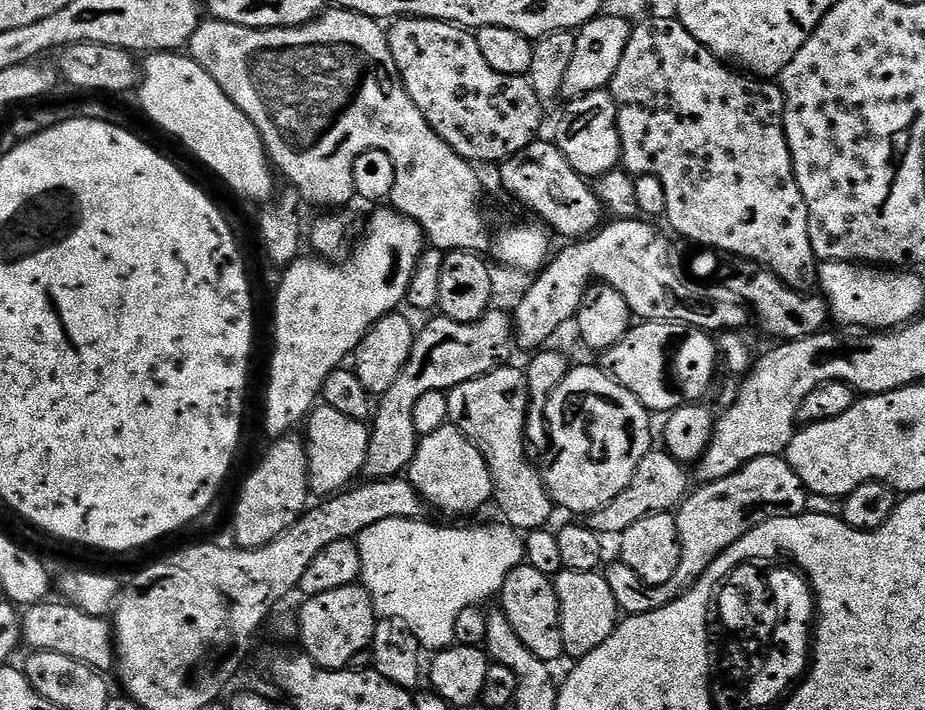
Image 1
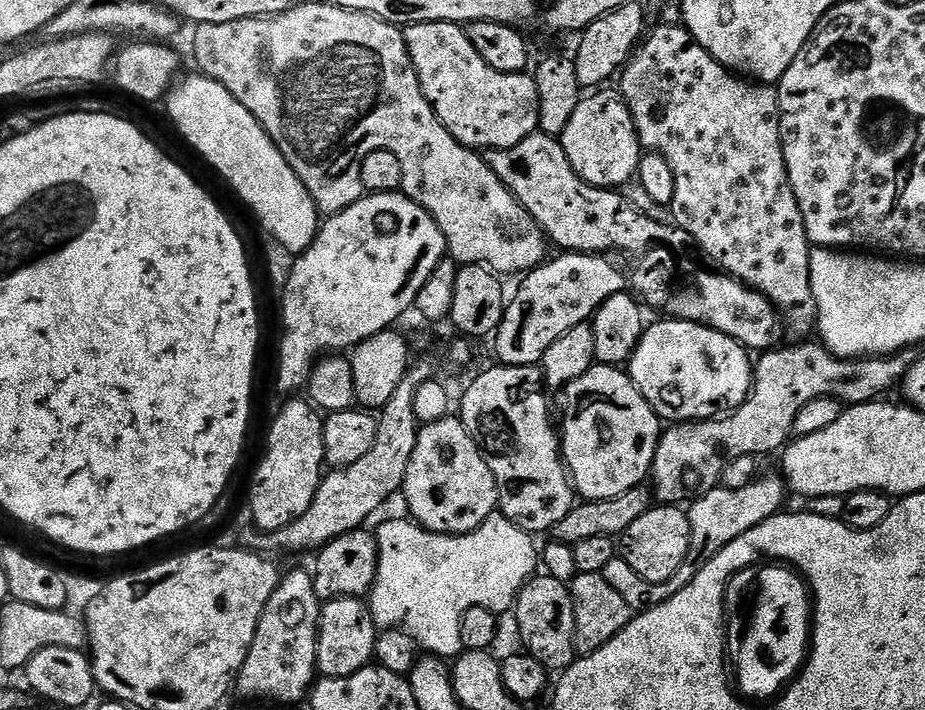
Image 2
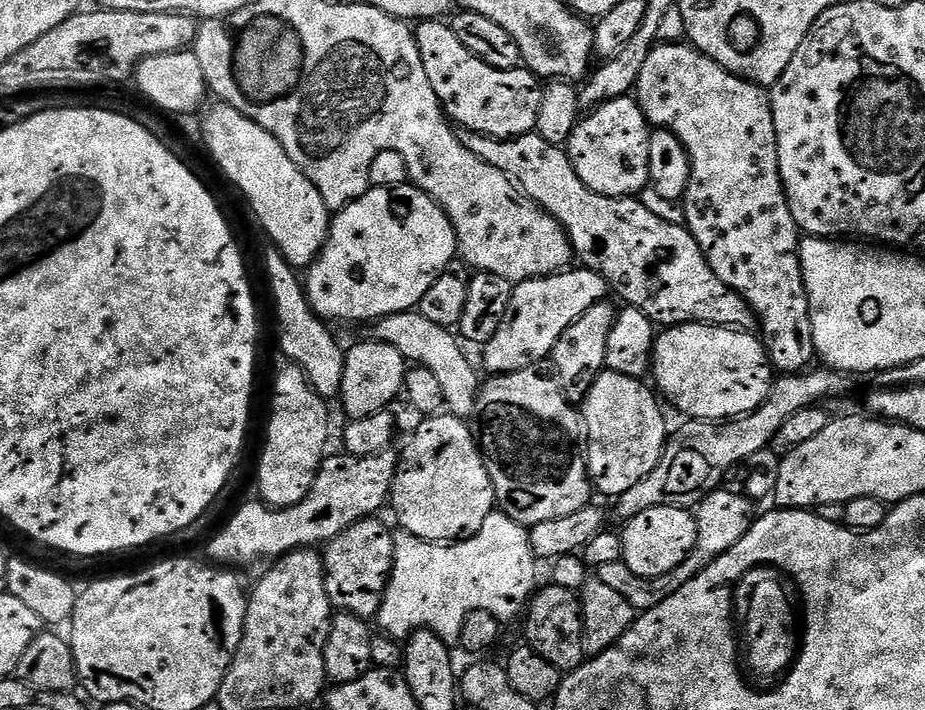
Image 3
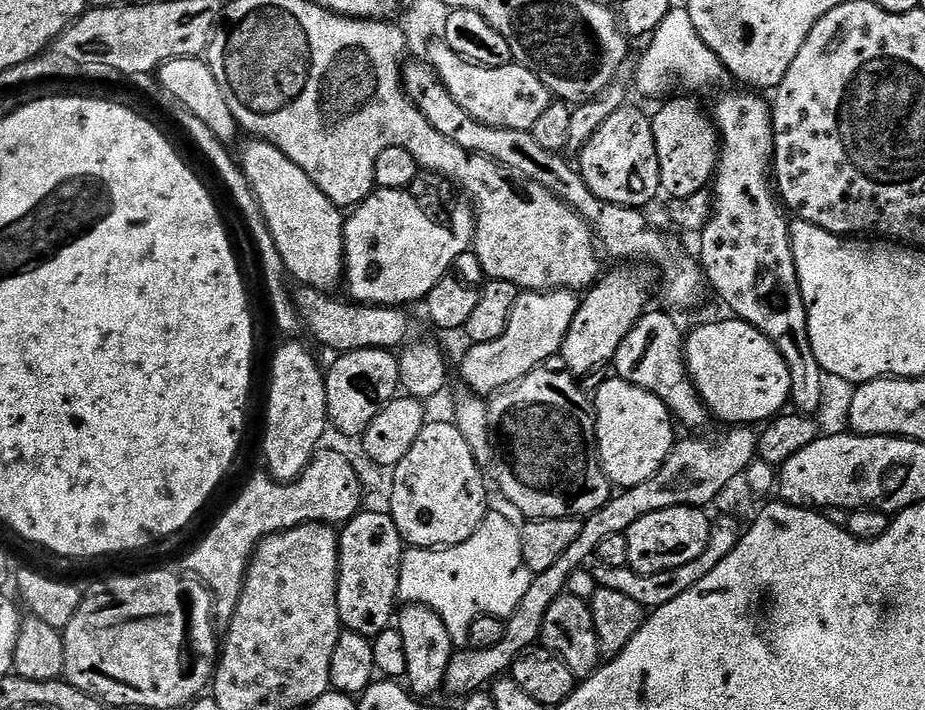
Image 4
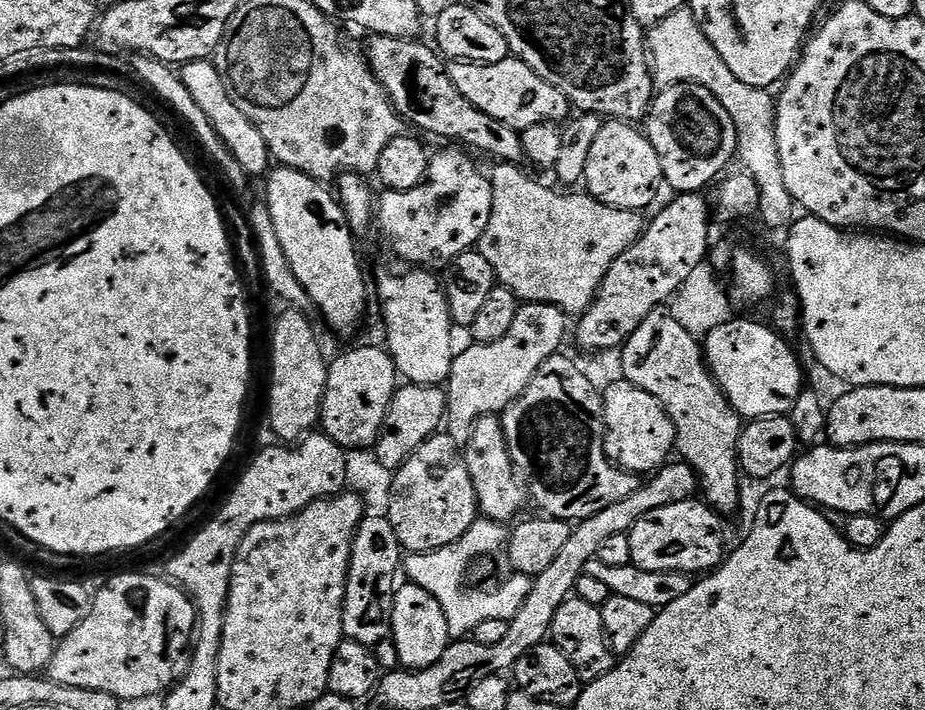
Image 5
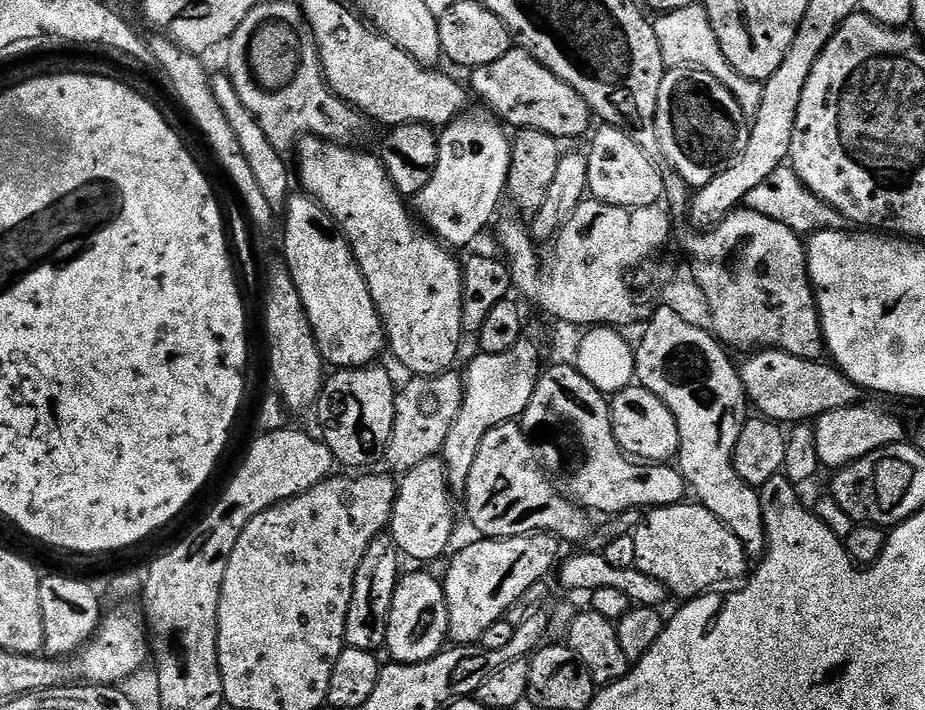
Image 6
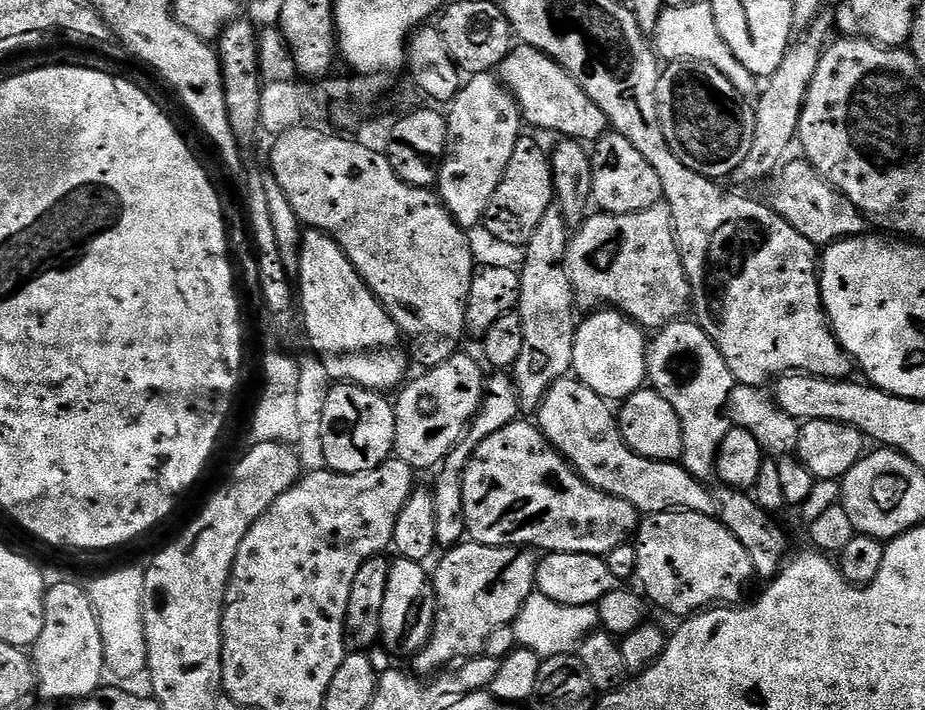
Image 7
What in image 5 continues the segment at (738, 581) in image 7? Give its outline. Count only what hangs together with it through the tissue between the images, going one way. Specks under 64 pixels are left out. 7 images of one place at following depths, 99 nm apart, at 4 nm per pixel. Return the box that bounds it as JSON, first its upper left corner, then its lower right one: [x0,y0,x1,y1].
[628,498,726,573]

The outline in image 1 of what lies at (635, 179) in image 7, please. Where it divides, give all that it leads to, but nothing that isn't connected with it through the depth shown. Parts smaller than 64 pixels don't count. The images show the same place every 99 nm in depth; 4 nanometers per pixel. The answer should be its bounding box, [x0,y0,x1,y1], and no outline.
[554,91,622,178]

